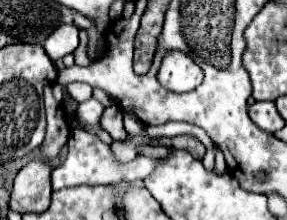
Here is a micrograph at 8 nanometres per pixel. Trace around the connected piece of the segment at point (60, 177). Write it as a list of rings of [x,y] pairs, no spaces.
[[[74,128],[70,134],[70,140],[68,140],[66,162],[52,170],[50,182],[52,182],[52,190],[62,190],[66,186],[80,186],[80,184],[88,184],[88,186],[104,184],[106,186],[106,184],[120,184],[120,182],[136,182],[136,180],[144,180],[156,168],[156,164],[158,164],[158,160],[146,158],[146,156],[136,156],[128,164],[116,162],[108,144],[104,144],[98,136],[94,136],[86,130]]]

